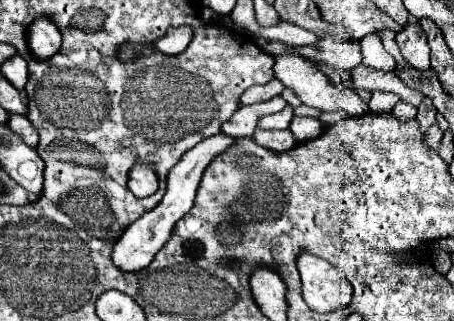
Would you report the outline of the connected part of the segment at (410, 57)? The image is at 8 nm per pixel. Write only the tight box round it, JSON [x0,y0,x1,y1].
[397,22,429,70]

